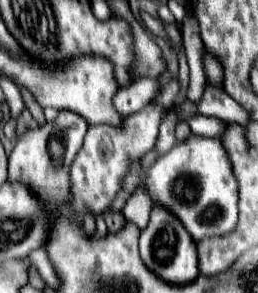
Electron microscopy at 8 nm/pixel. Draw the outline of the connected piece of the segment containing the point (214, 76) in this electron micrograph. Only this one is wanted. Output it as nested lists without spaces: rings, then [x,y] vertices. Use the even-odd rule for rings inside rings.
[[[206,51],[206,57],[204,57],[204,65],[206,65],[208,83],[220,85],[220,81],[222,81],[222,67],[220,67],[220,63],[208,51]]]

